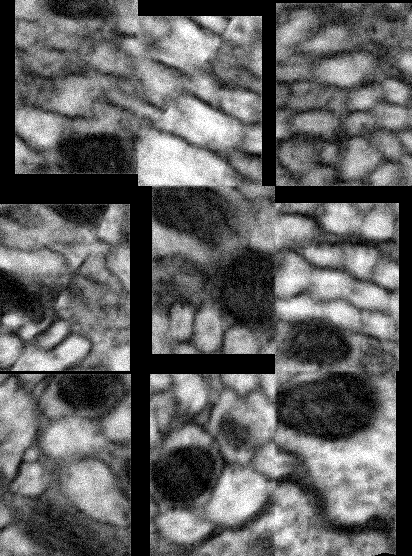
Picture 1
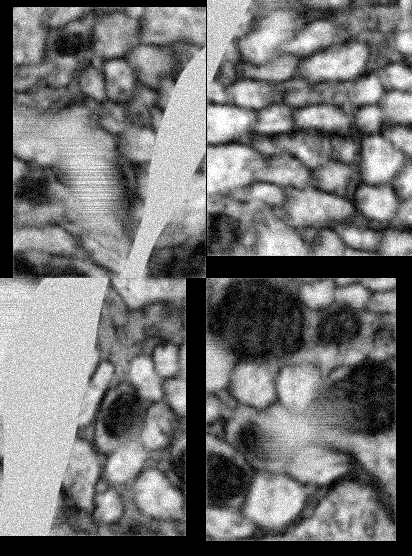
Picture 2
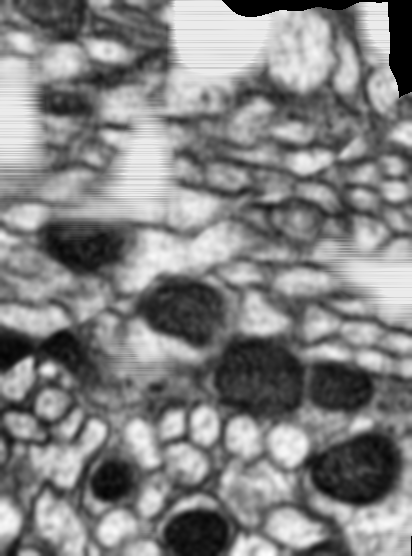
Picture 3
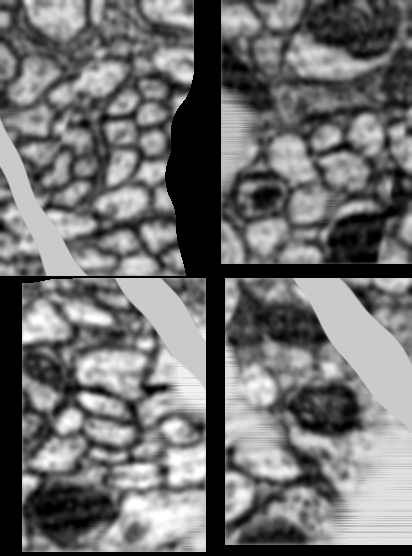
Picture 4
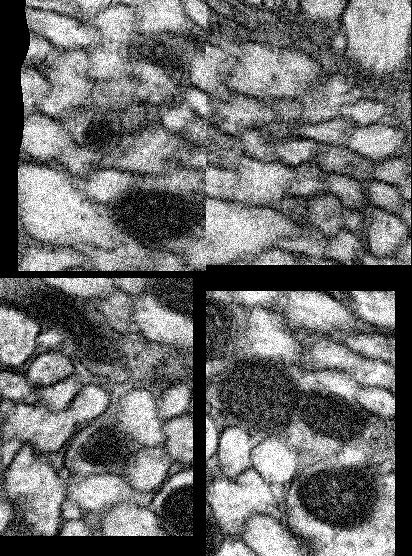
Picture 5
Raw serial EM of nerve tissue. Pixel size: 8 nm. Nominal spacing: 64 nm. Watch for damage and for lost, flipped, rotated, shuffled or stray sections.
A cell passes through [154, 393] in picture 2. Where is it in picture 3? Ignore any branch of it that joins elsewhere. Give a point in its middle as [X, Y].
[140, 441]

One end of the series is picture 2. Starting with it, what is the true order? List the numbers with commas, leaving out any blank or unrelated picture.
2, 1, 3, 5, 4

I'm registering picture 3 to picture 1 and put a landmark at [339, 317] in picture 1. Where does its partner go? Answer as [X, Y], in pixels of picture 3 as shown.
[362, 360]

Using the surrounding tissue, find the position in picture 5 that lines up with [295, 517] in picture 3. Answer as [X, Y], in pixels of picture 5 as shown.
[276, 529]

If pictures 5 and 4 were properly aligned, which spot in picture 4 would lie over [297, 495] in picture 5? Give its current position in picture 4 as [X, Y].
[289, 413]

